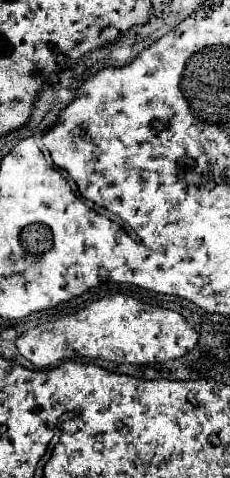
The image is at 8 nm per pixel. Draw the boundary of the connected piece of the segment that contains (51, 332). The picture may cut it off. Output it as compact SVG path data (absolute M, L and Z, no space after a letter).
M118 293L98 299L74 315L28 329L16 339L16 347L38 369L44 369L76 355L114 363L160 363L182 357L196 345L196 341L198 333L180 313L152 307Z

